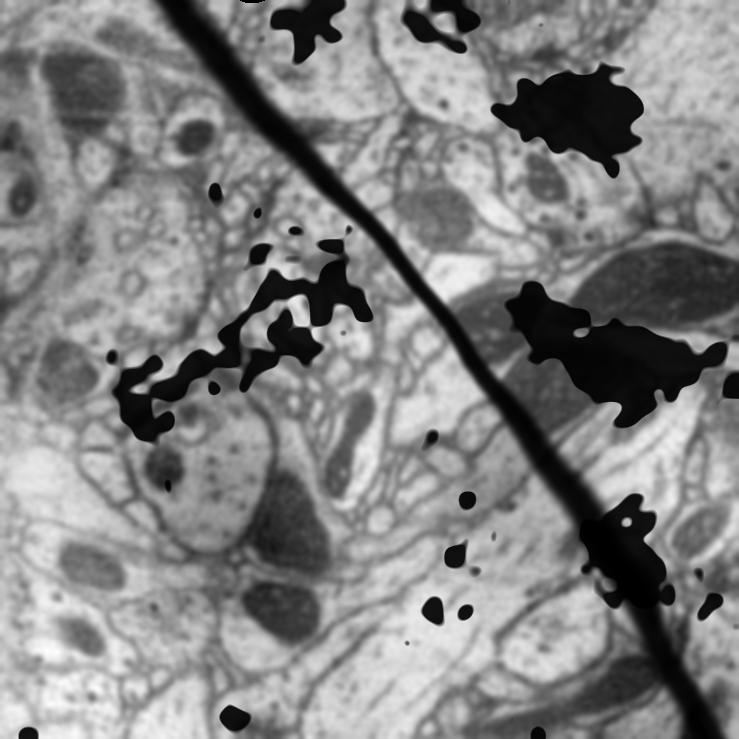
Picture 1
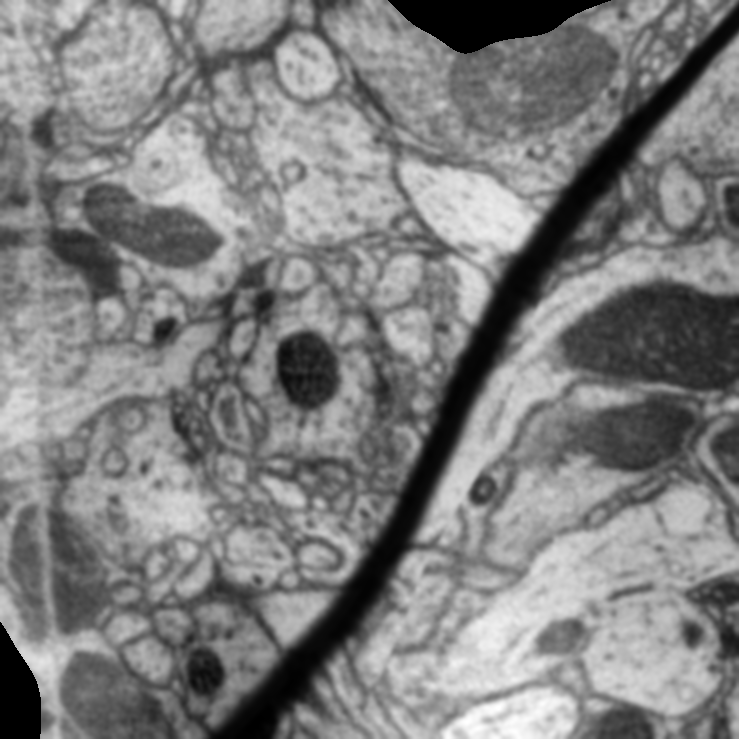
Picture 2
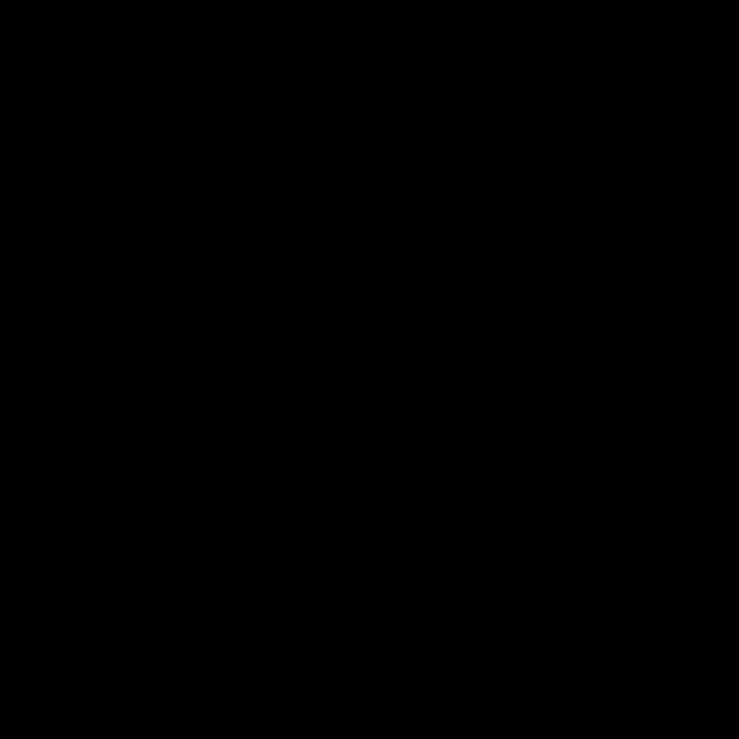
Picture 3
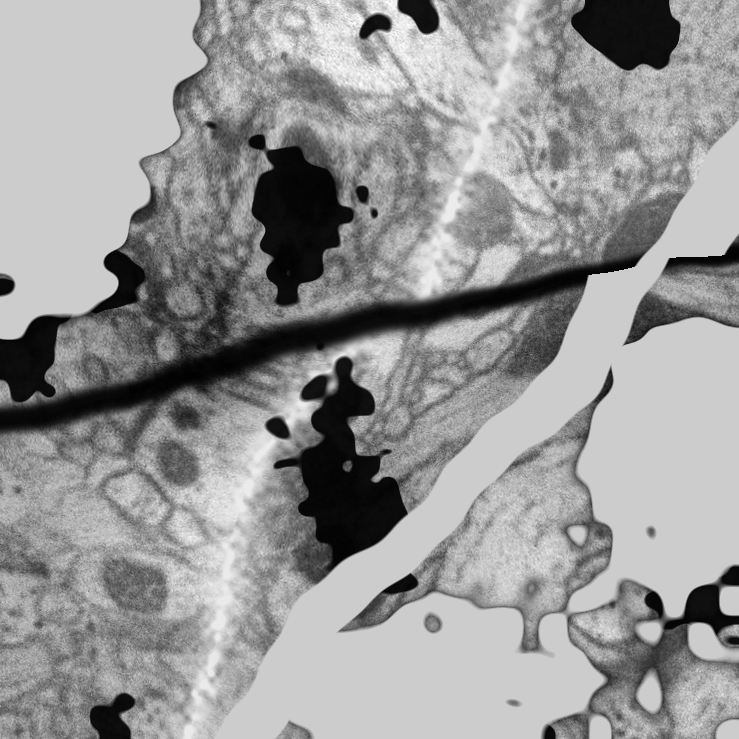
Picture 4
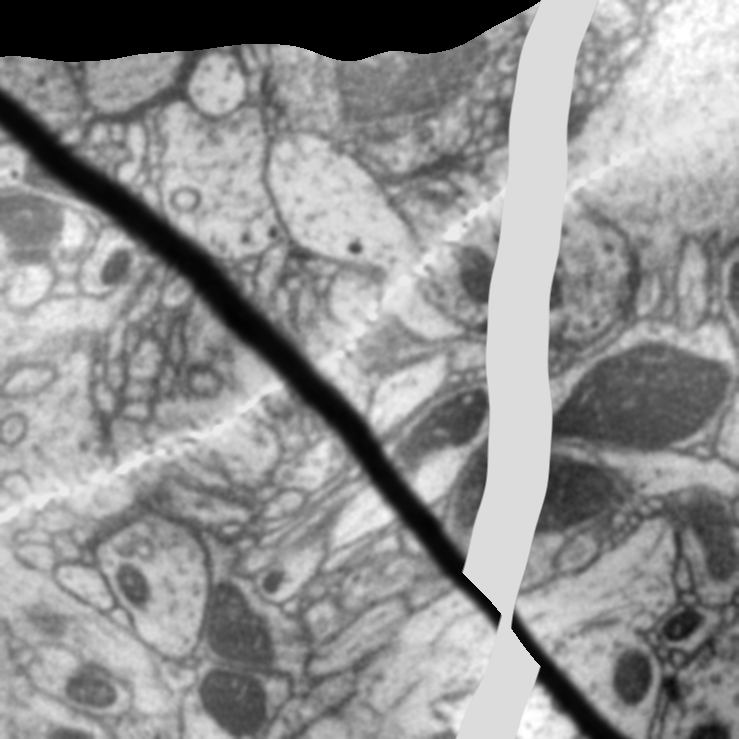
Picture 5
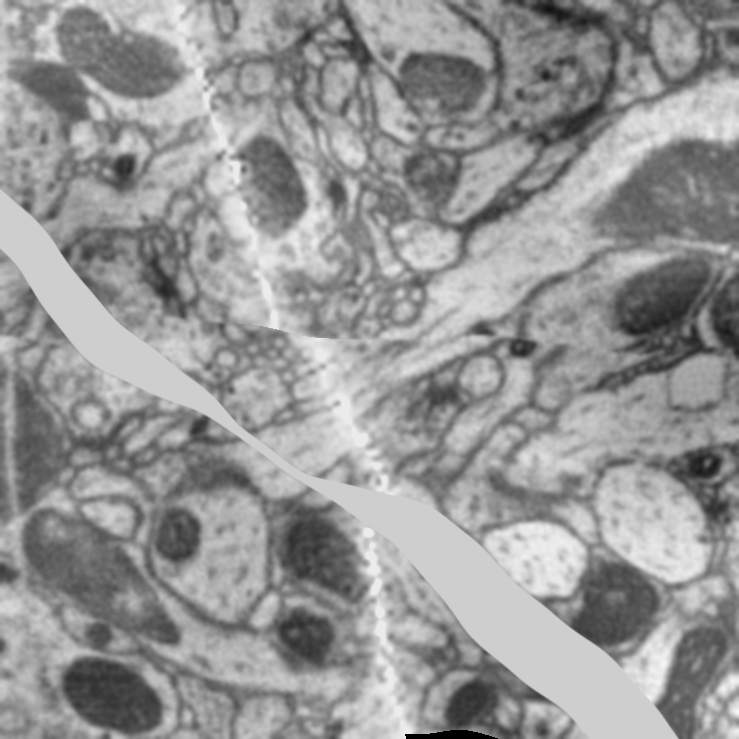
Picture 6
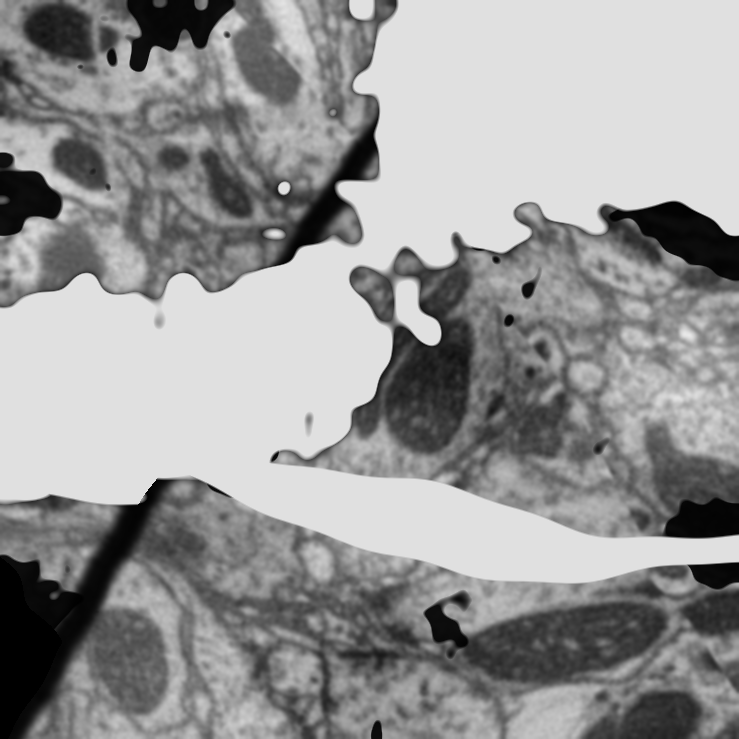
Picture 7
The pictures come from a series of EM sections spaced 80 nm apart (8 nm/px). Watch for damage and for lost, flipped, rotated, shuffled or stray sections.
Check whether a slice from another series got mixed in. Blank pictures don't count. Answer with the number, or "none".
7

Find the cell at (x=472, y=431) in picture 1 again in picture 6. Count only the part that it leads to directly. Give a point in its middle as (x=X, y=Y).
(x=481, y=376)

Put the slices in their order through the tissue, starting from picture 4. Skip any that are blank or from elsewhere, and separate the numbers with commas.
4, 1, 5, 2, 6

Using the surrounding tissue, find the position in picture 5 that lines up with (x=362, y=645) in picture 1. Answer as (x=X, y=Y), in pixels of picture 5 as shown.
(x=305, y=727)

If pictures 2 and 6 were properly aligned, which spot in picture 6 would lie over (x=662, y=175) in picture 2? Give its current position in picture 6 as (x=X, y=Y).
(x=651, y=26)

